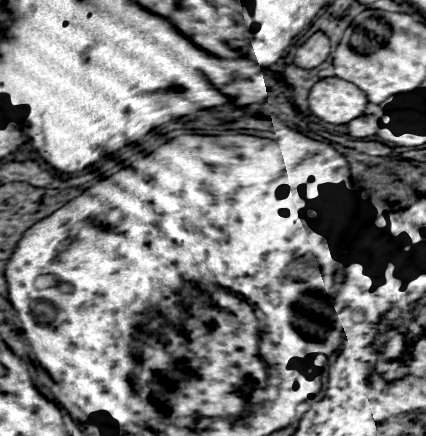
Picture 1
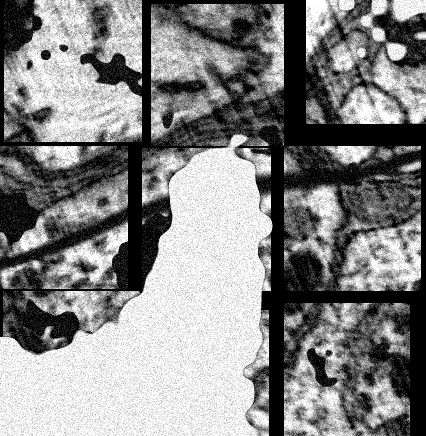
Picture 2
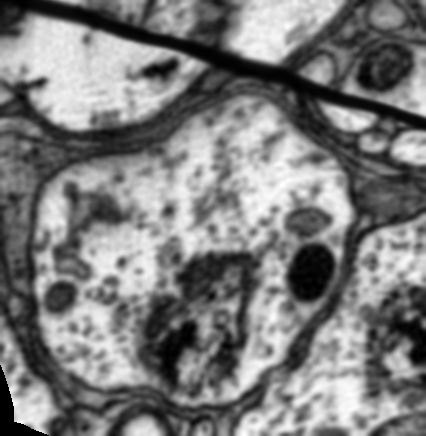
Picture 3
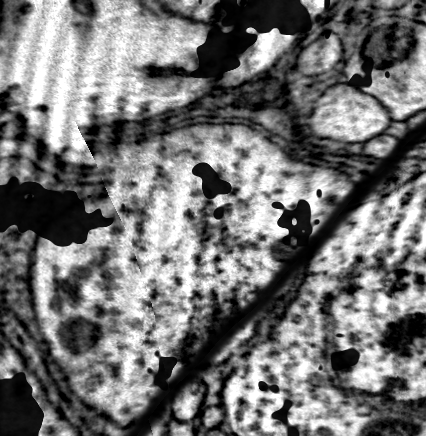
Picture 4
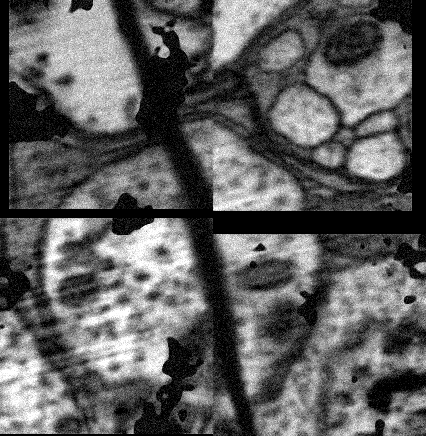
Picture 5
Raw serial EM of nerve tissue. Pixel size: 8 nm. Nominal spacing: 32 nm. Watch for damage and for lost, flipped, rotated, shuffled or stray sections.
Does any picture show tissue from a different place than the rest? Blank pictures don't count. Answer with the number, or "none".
none

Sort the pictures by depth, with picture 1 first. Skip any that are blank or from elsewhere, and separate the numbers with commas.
1, 3, 2, 5, 4

